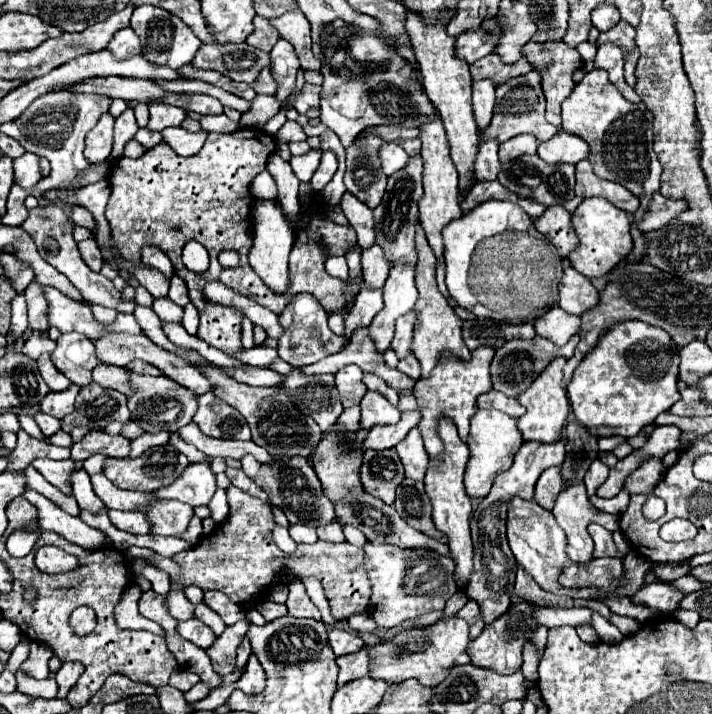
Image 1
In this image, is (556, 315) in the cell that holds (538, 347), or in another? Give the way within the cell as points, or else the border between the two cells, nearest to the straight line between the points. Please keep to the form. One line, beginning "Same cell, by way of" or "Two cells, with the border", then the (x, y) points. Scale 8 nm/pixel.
Two cells, with the border (537, 334), (544, 336), (546, 339), (548, 339), (548, 341), (551, 341), (552, 343), (555, 343), (559, 346), (565, 345), (574, 335), (579, 334)

